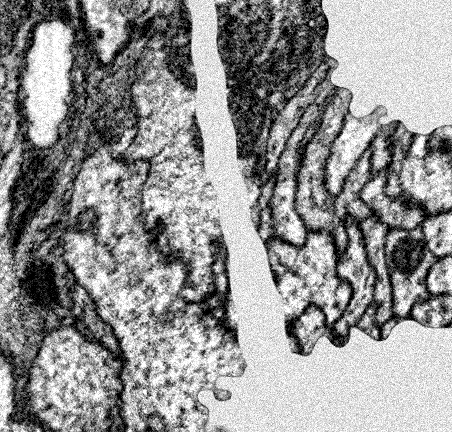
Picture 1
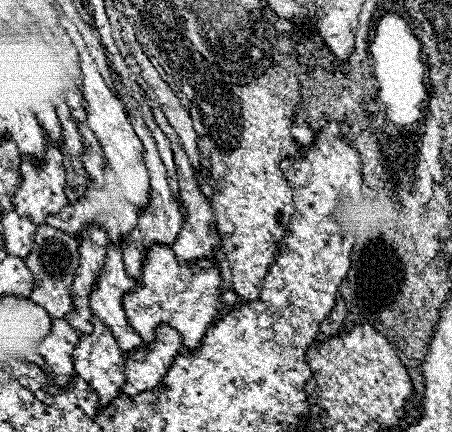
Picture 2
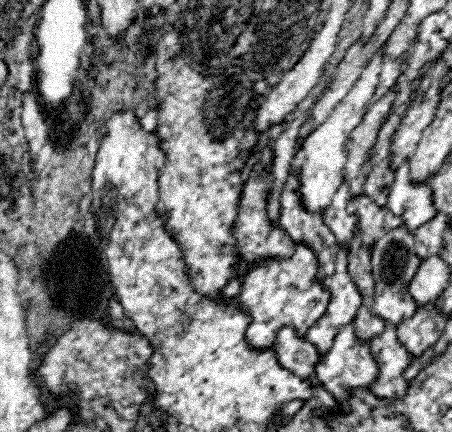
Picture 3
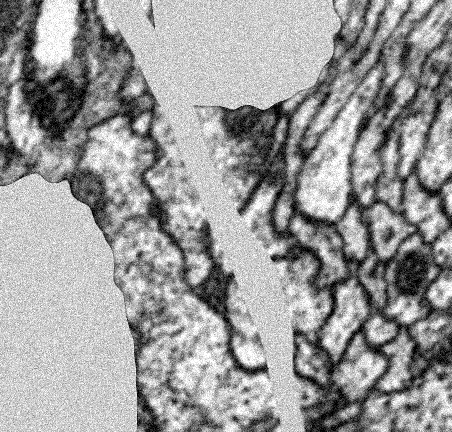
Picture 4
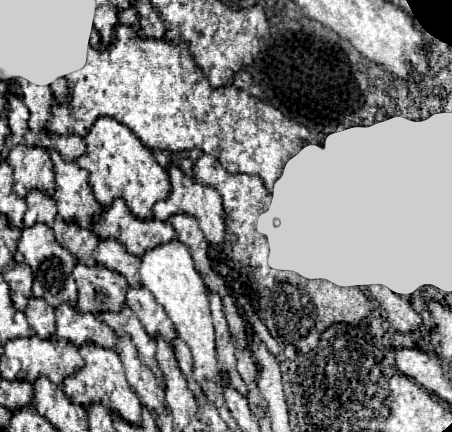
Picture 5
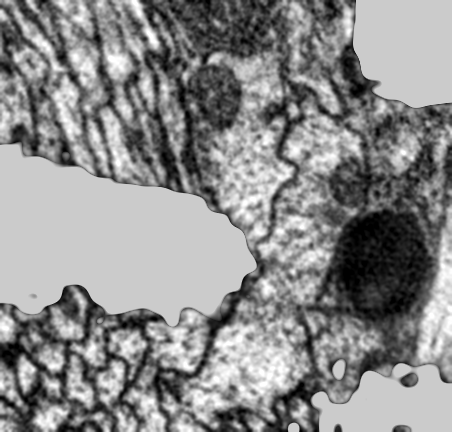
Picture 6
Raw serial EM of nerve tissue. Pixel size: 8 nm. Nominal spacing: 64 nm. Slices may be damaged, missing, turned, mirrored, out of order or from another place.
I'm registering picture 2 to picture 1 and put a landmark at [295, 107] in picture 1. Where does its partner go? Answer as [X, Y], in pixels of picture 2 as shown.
[169, 105]

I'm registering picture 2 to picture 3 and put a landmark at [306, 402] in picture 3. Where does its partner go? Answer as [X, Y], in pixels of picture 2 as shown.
[133, 413]

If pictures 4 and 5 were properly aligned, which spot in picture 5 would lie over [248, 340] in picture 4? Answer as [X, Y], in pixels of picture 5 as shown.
[120, 149]

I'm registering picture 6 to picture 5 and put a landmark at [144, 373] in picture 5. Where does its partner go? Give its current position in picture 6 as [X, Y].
[53, 152]

